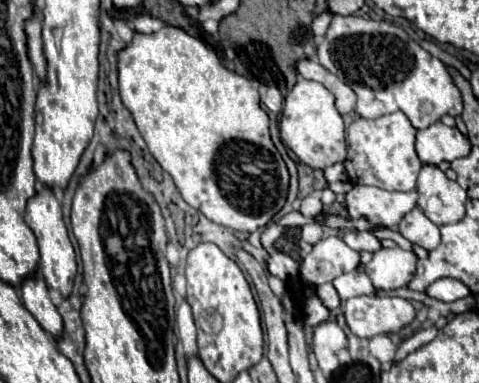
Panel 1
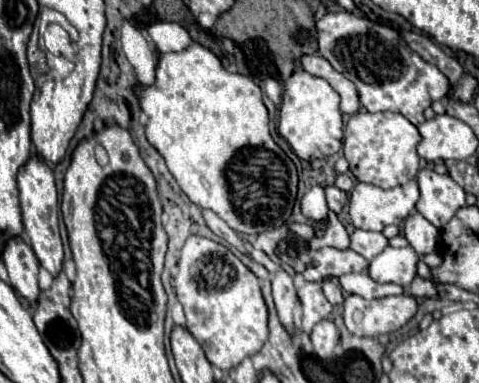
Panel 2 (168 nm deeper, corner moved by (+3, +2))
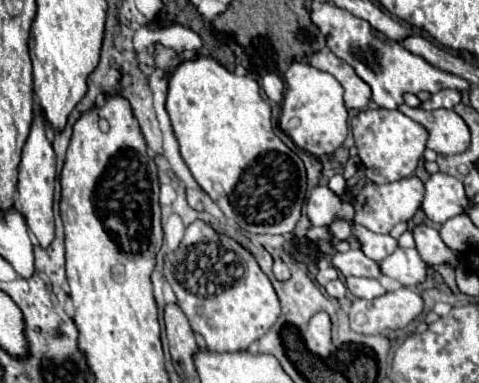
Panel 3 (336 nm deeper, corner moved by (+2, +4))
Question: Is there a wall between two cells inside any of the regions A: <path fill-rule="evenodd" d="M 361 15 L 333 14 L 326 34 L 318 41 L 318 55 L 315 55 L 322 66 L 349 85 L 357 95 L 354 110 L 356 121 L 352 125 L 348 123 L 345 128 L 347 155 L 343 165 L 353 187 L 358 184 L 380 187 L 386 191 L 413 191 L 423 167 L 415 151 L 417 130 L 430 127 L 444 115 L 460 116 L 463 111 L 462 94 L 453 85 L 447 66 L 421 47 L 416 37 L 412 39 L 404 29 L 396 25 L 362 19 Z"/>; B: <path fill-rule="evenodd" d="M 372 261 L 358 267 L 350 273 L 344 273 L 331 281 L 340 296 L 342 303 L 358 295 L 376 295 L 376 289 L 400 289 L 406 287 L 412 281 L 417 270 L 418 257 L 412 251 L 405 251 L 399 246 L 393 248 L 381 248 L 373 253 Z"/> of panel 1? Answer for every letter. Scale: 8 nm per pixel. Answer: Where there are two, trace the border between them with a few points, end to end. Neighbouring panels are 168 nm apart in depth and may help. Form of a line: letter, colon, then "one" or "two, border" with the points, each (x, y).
A: two, border (356, 117), (373, 118), (387, 112), (400, 110), (416, 130)
B: two, border (363, 266), (363, 271), (376, 288)

